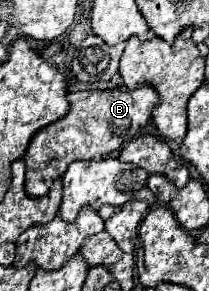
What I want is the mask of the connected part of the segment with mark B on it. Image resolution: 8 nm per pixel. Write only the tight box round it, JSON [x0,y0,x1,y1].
[26,85,158,197]

